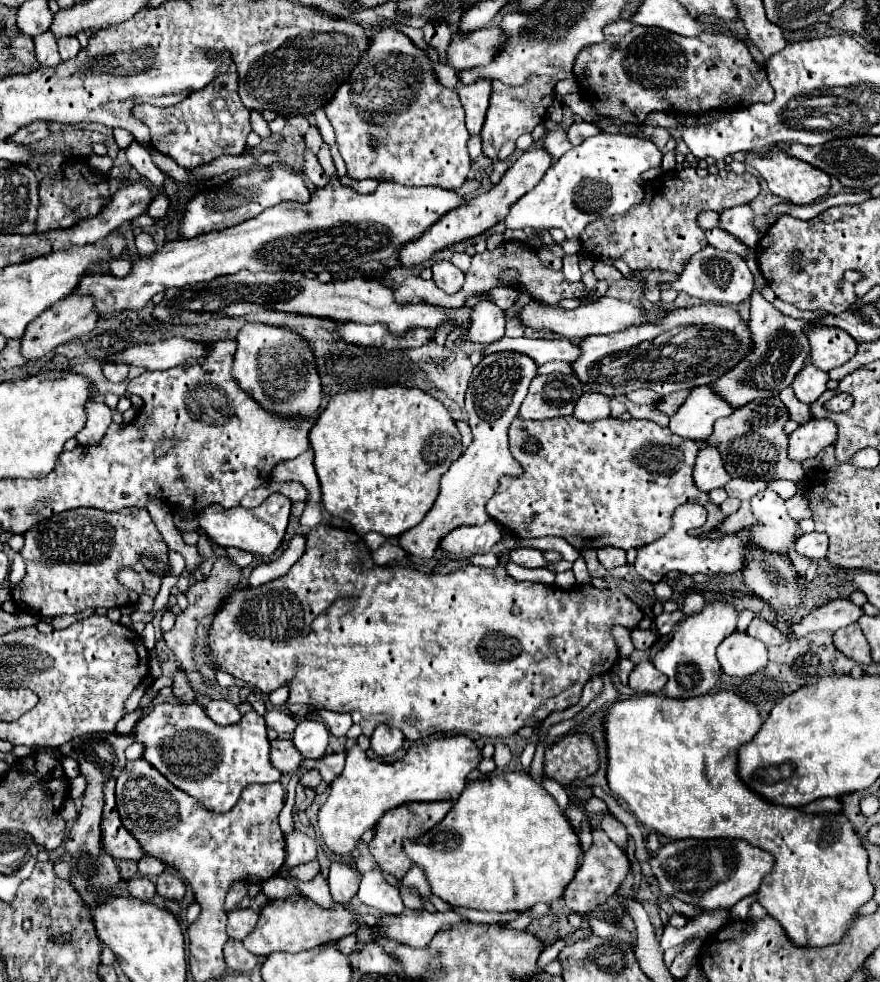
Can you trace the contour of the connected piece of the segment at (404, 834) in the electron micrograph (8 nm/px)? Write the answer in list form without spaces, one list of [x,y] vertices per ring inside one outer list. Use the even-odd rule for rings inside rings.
[[[436,801],[436,803],[406,803],[406,805],[400,805],[398,809],[392,809],[388,811],[380,821],[378,825],[374,827],[374,839],[368,843],[368,851],[372,853],[374,861],[380,865],[382,871],[388,871],[392,873],[396,879],[402,879],[408,869],[412,867],[412,861],[410,857],[406,857],[404,849],[402,849],[402,841],[404,839],[416,839],[420,835],[424,835],[426,831],[430,831],[436,823],[440,823],[446,813],[450,811],[454,803],[452,801]]]

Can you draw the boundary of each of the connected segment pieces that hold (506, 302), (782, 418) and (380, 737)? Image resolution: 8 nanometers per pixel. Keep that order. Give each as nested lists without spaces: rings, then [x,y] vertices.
[[[500,287],[500,289],[492,291],[492,297],[496,299],[494,303],[498,303],[500,309],[508,309],[508,307],[518,299],[518,291],[508,289],[508,287]]]
[[[778,397],[762,399],[762,401],[750,401],[748,405],[742,405],[742,409],[736,409],[730,417],[718,419],[714,423],[714,433],[704,441],[708,445],[716,445],[724,469],[730,477],[740,479],[790,479],[800,481],[802,465],[790,463],[786,455],[788,447],[788,435],[784,433],[784,423],[788,421],[788,411],[778,401]]]
[[[378,725],[374,735],[370,737],[372,741],[372,751],[376,755],[392,755],[398,751],[404,743],[404,733],[400,729],[388,727],[388,725]]]

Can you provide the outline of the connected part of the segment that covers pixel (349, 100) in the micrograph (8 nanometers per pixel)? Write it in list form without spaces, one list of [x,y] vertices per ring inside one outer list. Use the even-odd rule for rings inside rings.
[[[392,27],[376,29],[368,53],[356,65],[352,77],[338,87],[336,95],[324,107],[324,111],[336,131],[338,147],[348,169],[346,177],[354,181],[376,179],[376,181],[396,181],[408,187],[440,185],[444,189],[458,189],[466,181],[472,159],[466,151],[466,141],[470,135],[464,125],[464,109],[460,105],[460,99],[454,91],[444,89],[438,83],[428,53],[418,49],[408,35]],[[370,137],[376,137],[380,141],[376,151],[372,151],[368,143]]]

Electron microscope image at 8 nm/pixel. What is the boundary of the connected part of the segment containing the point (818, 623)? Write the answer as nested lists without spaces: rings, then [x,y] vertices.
[[[838,597],[838,599],[832,599],[830,603],[814,609],[802,621],[794,623],[790,627],[788,637],[790,639],[804,637],[806,633],[820,631],[820,629],[834,633],[836,629],[842,629],[842,627],[856,623],[862,615],[864,615],[864,611],[862,611],[860,605],[854,605],[848,597]]]

